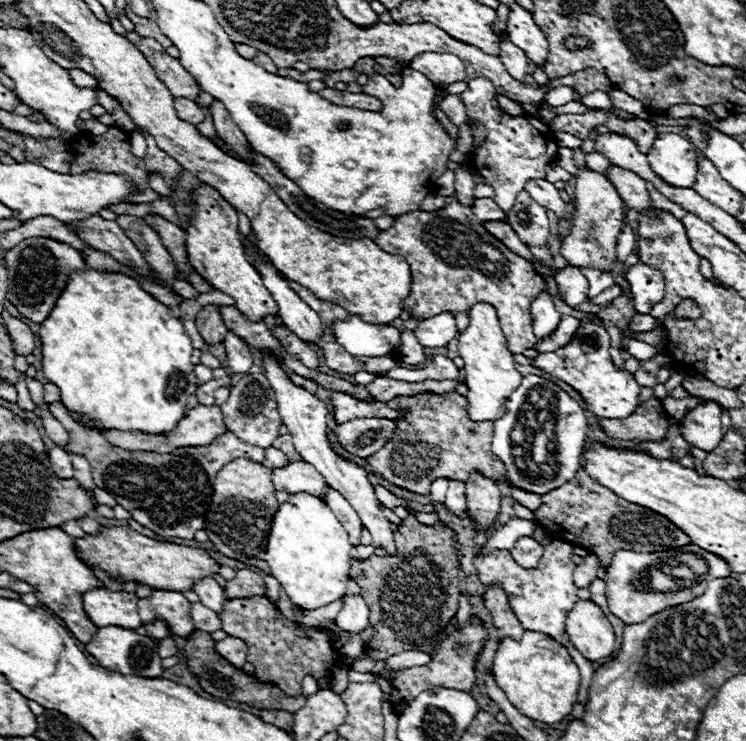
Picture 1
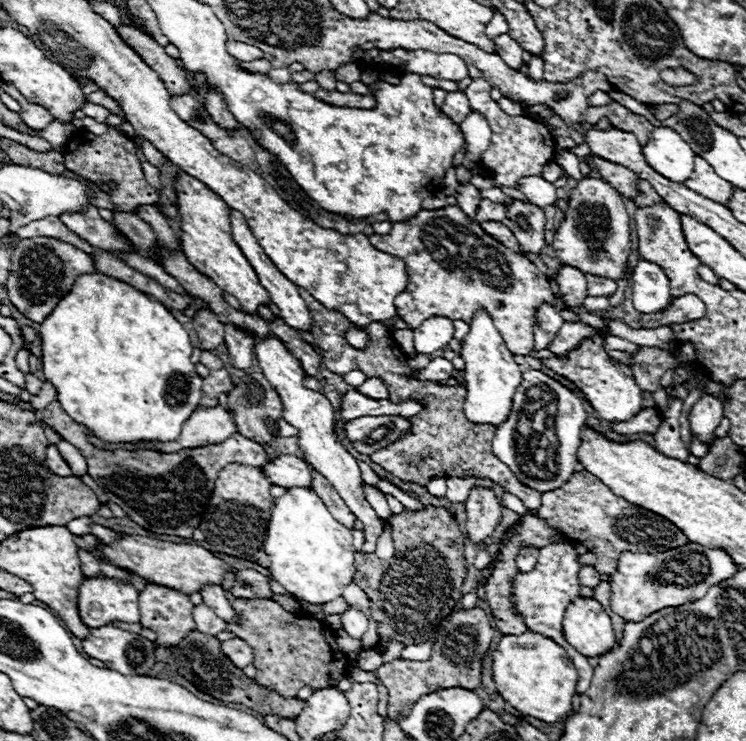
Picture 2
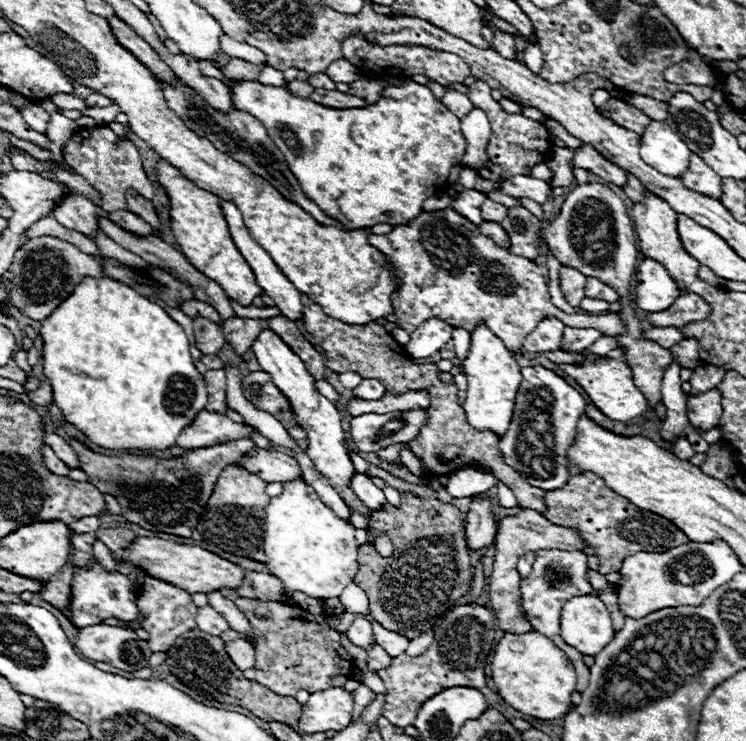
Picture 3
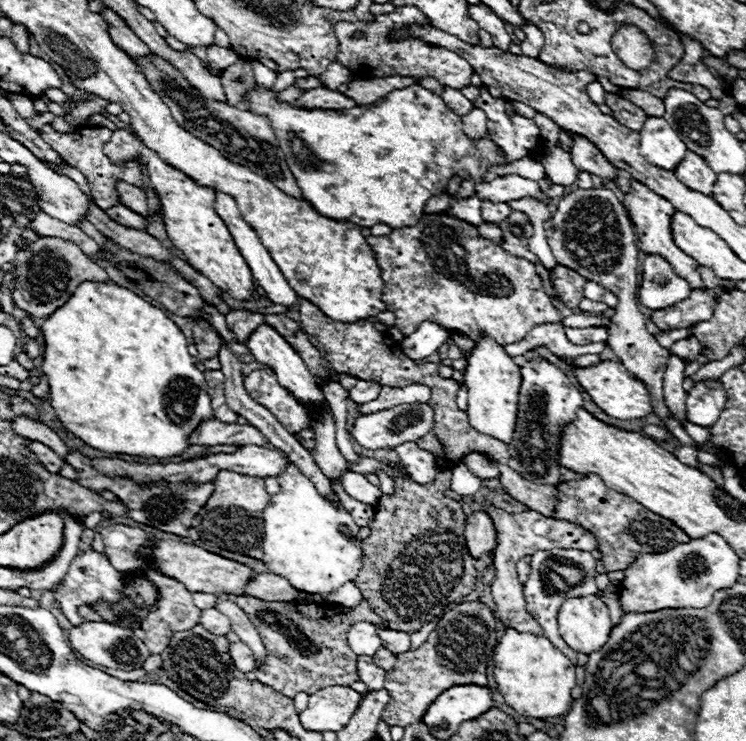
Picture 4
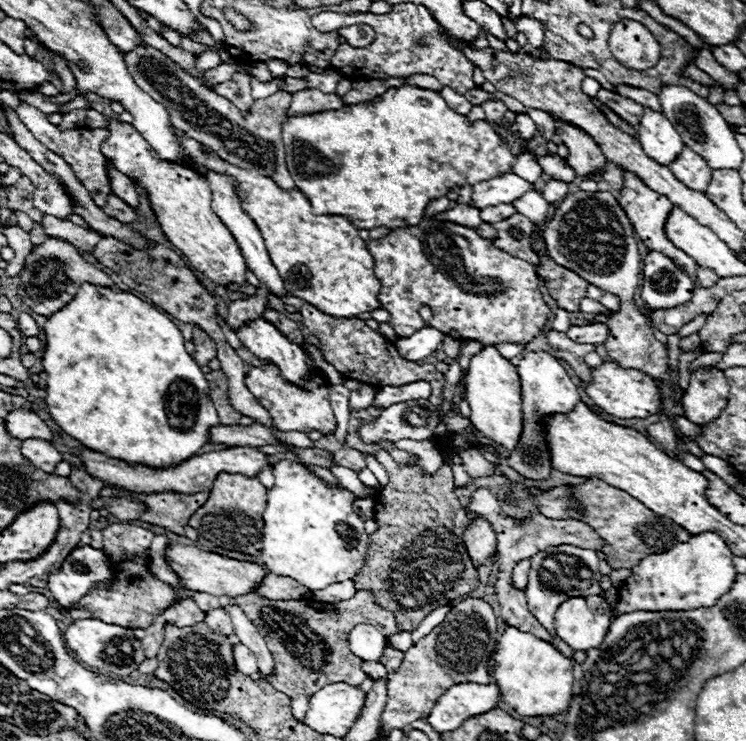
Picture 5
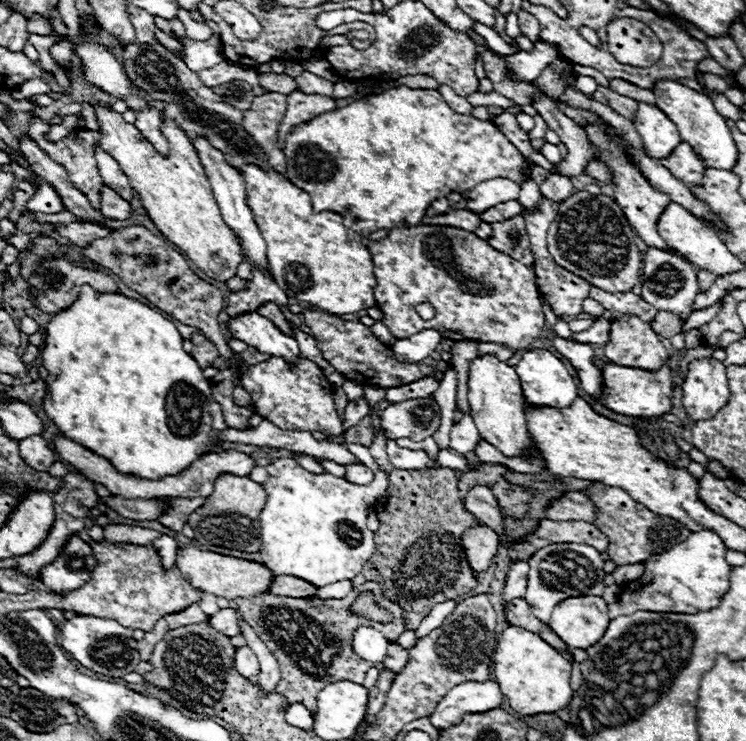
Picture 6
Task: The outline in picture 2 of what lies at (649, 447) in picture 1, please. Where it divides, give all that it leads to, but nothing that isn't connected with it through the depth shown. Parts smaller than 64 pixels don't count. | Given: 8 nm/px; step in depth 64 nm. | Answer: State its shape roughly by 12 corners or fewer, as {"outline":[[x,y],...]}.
{"outline":[[674,370],[660,384],[668,392],[668,410],[654,436],[654,448],[670,458],[686,460],[690,450],[680,438],[682,400],[672,396]]}

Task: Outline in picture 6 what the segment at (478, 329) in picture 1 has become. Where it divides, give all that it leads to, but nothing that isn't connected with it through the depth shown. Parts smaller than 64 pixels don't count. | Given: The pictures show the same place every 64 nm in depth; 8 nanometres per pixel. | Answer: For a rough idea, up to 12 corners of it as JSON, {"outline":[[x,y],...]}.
{"outline":[[494,354],[474,358],[468,404],[504,456],[530,442],[520,378]]}

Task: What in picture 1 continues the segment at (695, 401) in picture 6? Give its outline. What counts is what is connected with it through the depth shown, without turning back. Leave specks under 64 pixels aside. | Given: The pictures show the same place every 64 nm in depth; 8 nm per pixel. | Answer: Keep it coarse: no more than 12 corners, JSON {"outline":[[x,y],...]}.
{"outline":[[716,402],[694,408],[680,422],[694,448],[714,450],[724,438]]}

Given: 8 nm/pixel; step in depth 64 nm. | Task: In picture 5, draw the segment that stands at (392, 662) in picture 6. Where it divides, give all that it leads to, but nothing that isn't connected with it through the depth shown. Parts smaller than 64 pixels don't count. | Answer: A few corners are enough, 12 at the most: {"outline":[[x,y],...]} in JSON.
{"outline":[[384,648],[378,662],[388,672],[398,670],[402,652],[394,648]]}

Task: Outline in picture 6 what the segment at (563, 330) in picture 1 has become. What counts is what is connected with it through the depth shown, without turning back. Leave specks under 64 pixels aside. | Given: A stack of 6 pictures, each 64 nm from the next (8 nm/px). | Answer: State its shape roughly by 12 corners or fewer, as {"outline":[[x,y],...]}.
{"outline":[[598,318],[588,330],[572,332],[582,344],[606,344],[610,320]]}

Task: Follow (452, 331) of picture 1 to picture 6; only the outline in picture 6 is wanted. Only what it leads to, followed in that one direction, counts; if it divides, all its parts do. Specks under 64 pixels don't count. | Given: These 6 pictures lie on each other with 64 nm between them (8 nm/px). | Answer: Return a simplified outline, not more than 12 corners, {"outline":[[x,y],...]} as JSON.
{"outline":[[428,328],[396,340],[400,362],[422,362],[440,346],[440,332]]}

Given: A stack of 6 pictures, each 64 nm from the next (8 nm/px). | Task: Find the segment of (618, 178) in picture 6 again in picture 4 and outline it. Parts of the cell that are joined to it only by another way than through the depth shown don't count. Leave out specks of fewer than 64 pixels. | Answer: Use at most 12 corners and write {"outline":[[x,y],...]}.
{"outline":[[640,182],[624,206],[644,254],[662,256],[692,290],[698,262],[672,236],[674,208]]}

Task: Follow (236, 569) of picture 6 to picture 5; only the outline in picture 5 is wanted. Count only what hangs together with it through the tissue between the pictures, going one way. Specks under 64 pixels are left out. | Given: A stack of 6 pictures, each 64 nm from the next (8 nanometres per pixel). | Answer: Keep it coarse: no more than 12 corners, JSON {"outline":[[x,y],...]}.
{"outline":[[170,542],[170,568],[188,590],[248,594],[268,572]]}

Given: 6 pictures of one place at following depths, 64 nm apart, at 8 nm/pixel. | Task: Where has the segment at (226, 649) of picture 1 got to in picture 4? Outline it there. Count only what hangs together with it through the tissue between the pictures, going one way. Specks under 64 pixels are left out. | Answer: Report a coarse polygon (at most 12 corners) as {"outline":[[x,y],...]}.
{"outline":[[244,642],[230,644],[230,656],[238,670],[252,672],[254,654]]}

